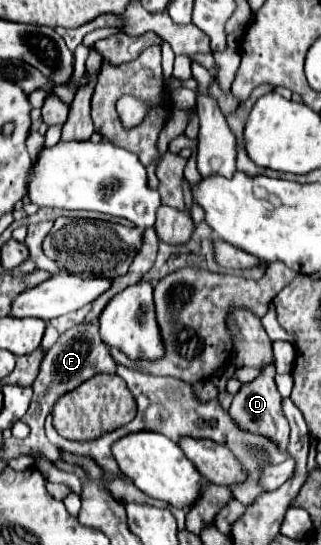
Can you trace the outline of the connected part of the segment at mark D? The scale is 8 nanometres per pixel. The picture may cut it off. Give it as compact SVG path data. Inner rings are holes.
M275 362L265 364L265 368L259 368L259 376L241 386L241 390L233 398L229 412L231 412L233 420L237 424L241 424L241 428L247 428L251 432L257 432L257 434L263 434L263 436L275 440L281 450L287 448L289 424L281 412L281 394L277 392L277 386L275 386Z

